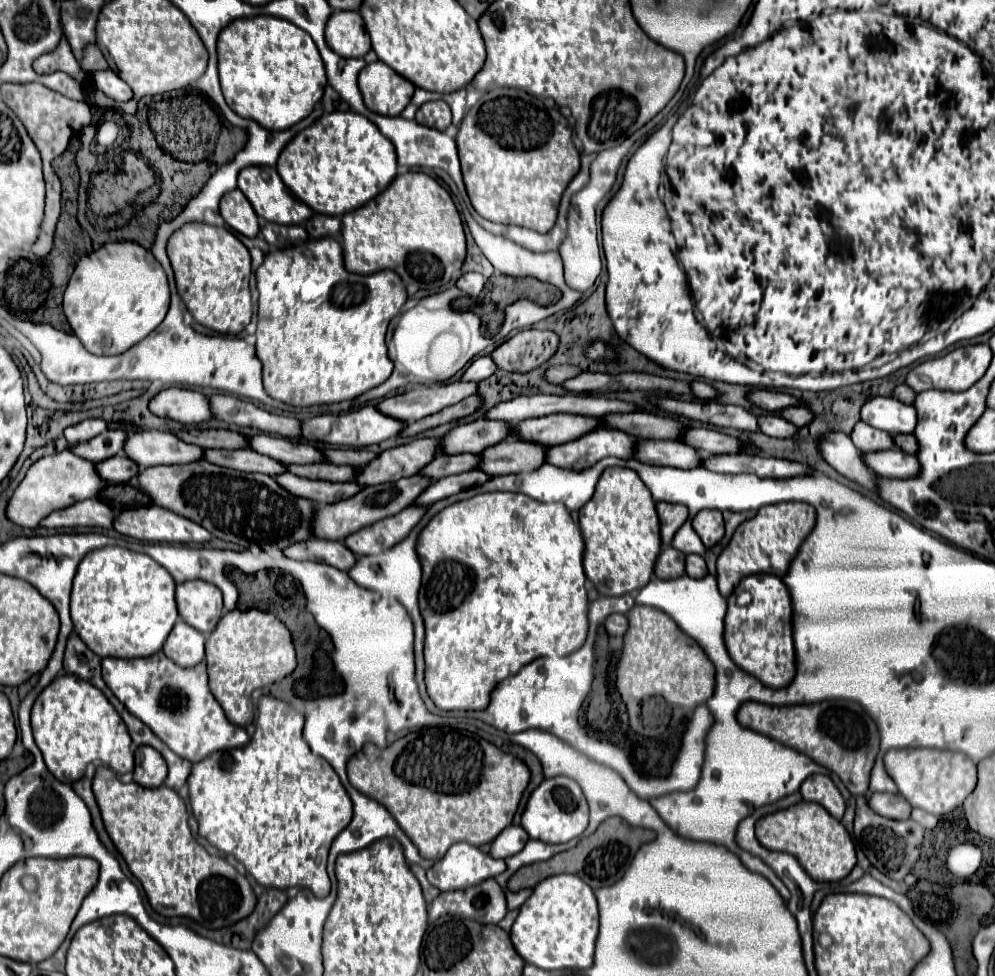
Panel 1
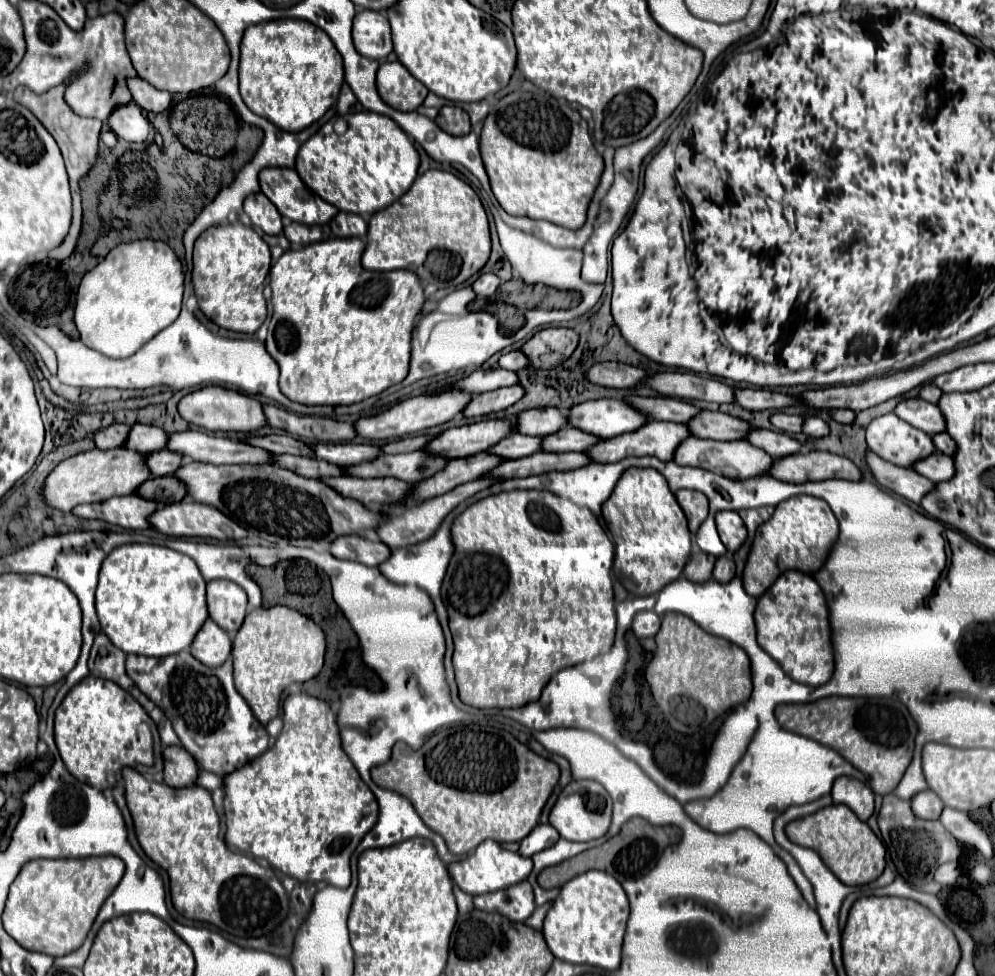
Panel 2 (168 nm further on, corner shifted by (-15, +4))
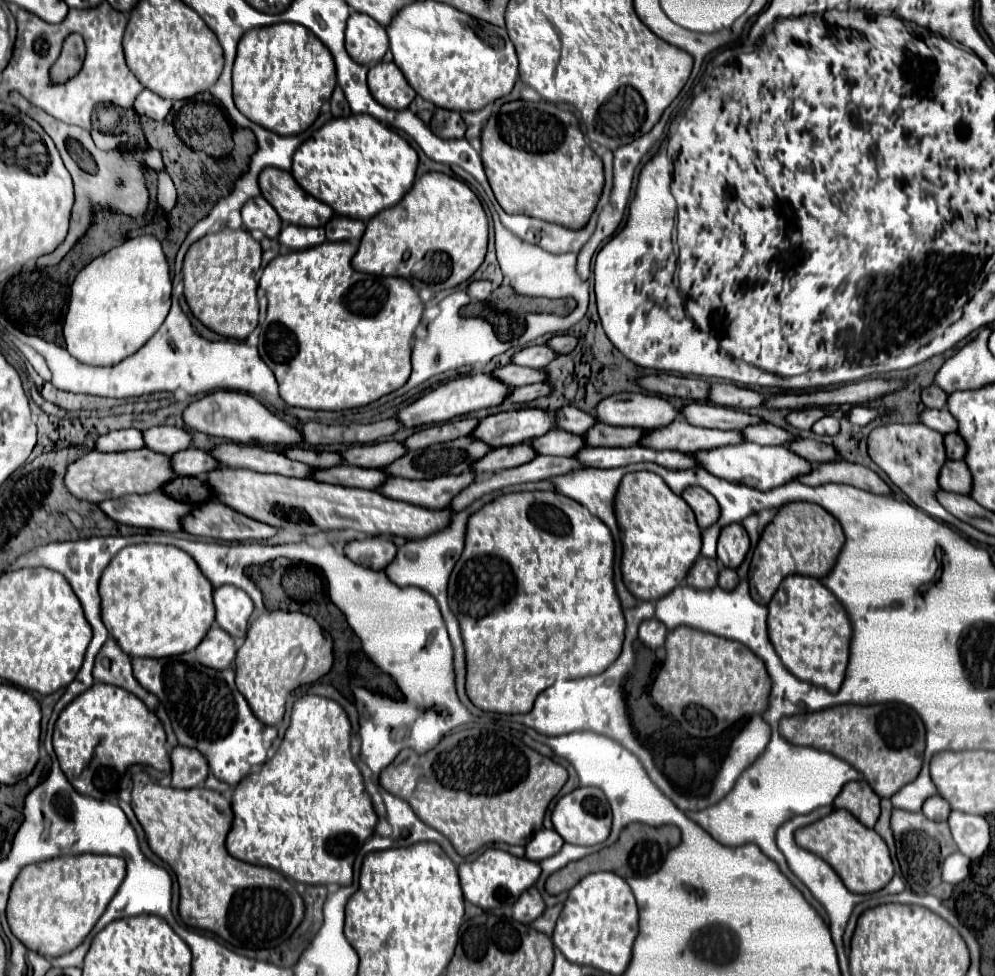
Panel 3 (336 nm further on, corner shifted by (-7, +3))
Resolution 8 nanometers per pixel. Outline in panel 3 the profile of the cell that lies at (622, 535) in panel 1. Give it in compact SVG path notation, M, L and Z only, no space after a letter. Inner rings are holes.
M649 471L627 473L615 495L615 517L623 537L621 575L631 595L639 601L657 601L683 583L701 551L701 531L691 507L667 483Z

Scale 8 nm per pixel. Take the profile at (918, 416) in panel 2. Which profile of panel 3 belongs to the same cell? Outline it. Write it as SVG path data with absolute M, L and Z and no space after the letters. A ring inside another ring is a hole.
M923 409L919 413L919 421L925 427L929 427L933 431L939 431L943 435L951 433L951 431L957 431L957 423L947 409Z

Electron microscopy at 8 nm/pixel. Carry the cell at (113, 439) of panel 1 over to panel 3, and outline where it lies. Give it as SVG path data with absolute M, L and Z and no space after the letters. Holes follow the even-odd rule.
M151 427L143 431L145 447L151 451L159 451L163 455L173 455L177 451L183 451L189 447L191 437L187 431L177 427Z

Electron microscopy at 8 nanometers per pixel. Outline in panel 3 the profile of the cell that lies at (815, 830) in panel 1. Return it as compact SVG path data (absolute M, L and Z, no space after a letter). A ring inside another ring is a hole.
M835 809L821 821L815 821L799 831L795 831L795 843L799 847L825 859L837 875L843 879L845 887L853 893L873 893L883 889L893 877L893 863L885 841L873 831L861 825L849 811Z

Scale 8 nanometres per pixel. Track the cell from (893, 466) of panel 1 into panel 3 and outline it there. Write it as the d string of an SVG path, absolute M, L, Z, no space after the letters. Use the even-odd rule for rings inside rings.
M945 461L939 471L939 487L967 495L971 491L971 473L965 461Z

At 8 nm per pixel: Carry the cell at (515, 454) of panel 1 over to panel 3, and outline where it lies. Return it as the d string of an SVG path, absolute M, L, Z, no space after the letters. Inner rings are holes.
M595 423L589 427L587 433L583 433L583 439L587 439L589 447L631 447L641 439L645 429L635 427L609 427L605 423Z

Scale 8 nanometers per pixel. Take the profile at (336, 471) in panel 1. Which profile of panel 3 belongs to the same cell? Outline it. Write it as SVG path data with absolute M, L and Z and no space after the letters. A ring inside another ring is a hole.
M459 437L453 441L445 441L445 443L437 443L437 445L429 445L425 449L419 451L407 451L403 457L399 457L395 463L383 467L383 471L387 471L387 475L393 477L405 477L405 479L433 479L433 477L441 477L441 475L461 475L465 473L471 463L479 457L483 457L491 447L485 445L483 441L477 441L473 437Z

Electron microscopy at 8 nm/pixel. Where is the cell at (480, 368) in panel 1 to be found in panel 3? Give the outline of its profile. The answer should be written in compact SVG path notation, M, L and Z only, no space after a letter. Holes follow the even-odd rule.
M529 345L521 351L517 351L511 357L511 363L515 365L523 365L523 367L531 367L531 369L541 369L547 363L551 363L557 355L547 347L547 345Z

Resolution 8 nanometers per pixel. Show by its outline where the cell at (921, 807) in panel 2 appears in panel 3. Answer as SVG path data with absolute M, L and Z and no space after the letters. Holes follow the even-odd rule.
M933 795L933 797L925 799L925 803L921 807L921 813L927 815L927 819L931 819L931 821L945 821L949 811L951 809L949 809L947 801L943 797L939 797L939 795Z

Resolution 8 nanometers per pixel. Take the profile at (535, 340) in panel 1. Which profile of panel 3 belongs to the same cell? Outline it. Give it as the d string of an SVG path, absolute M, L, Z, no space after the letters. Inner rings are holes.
M555 335L555 337L551 337L551 339L547 341L547 345L549 345L557 355L561 355L561 353L571 353L571 351L575 349L575 345L577 345L577 339L575 339L573 335Z

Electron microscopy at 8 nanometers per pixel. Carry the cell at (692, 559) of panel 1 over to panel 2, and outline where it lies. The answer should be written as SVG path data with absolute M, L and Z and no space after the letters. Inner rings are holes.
M721 556L717 558L717 564L715 564L715 570L713 570L713 578L717 582L731 582L735 576L735 562L731 556Z

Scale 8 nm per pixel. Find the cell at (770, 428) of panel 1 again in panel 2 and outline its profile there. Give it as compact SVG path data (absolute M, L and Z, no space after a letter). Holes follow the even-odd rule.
M817 416L813 418L807 418L805 420L805 426L803 426L803 432L811 438L821 438L821 436L827 436L829 434L829 424Z

